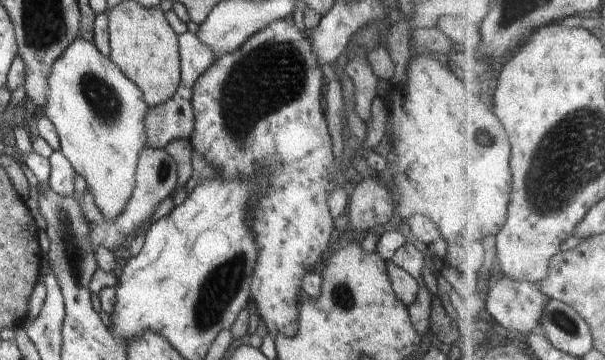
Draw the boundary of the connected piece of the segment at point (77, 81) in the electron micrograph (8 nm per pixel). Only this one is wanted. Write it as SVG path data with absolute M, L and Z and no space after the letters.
M78 37L53 63L48 76L46 117L53 123L60 142L59 152L69 161L76 174L85 179L96 207L107 220L116 219L131 198L140 152L147 145L144 120L148 106L142 92L91 42Z

